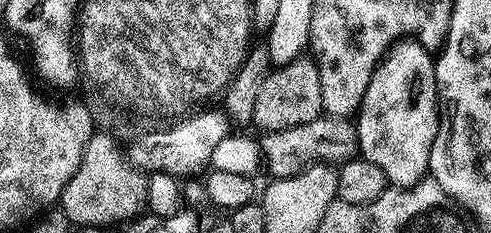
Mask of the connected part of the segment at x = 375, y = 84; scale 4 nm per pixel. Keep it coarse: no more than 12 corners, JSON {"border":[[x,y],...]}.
{"border":[[395,41],[356,114],[358,153],[406,189],[438,130],[434,57]]}

